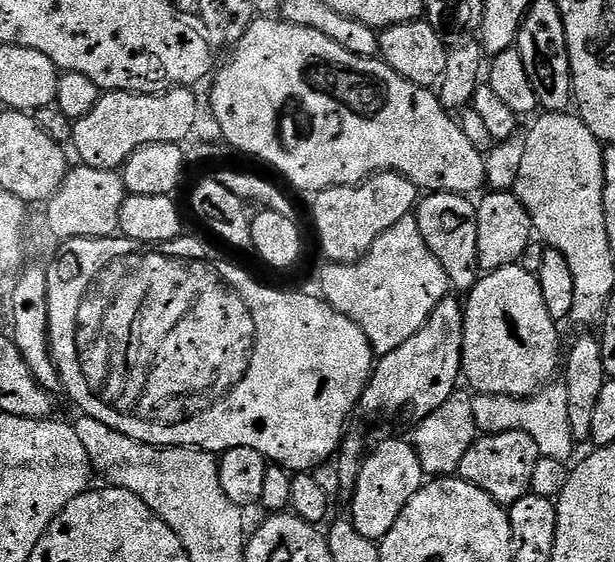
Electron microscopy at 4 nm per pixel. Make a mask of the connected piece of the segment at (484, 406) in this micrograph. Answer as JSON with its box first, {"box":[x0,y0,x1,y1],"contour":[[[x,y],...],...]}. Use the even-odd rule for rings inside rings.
{"box":[471,382,576,461],"contour":[[[551,382],[533,396],[484,396],[475,395],[471,402],[475,426],[482,434],[492,432],[523,432],[536,442],[540,454],[548,458],[569,461],[576,441],[572,425],[568,422],[568,390],[565,383]]]}

